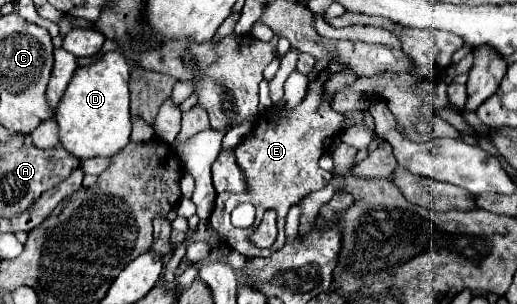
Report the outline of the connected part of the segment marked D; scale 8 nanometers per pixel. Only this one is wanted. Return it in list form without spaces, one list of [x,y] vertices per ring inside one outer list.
[[[120,51],[102,53],[86,67],[78,67],[58,105],[54,119],[60,127],[62,147],[78,159],[110,157],[130,141],[130,67]]]

